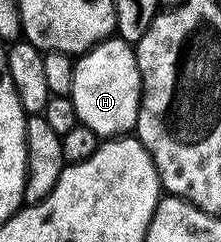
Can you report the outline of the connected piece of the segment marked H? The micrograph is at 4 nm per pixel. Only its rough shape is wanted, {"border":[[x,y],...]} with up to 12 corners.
{"border":[[132,44],[75,59],[70,96],[100,137],[134,132],[141,80]]}

